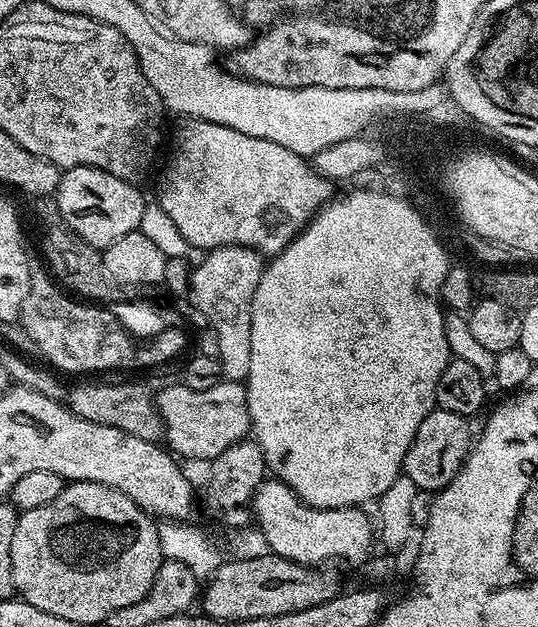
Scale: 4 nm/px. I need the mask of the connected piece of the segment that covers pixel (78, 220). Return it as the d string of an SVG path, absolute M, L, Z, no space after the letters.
M94 166L69 168L60 177L60 184L54 193L56 209L62 214L64 223L78 238L82 238L97 250L109 248L118 238L137 231L142 222L146 197L130 180L114 178L106 170Z

